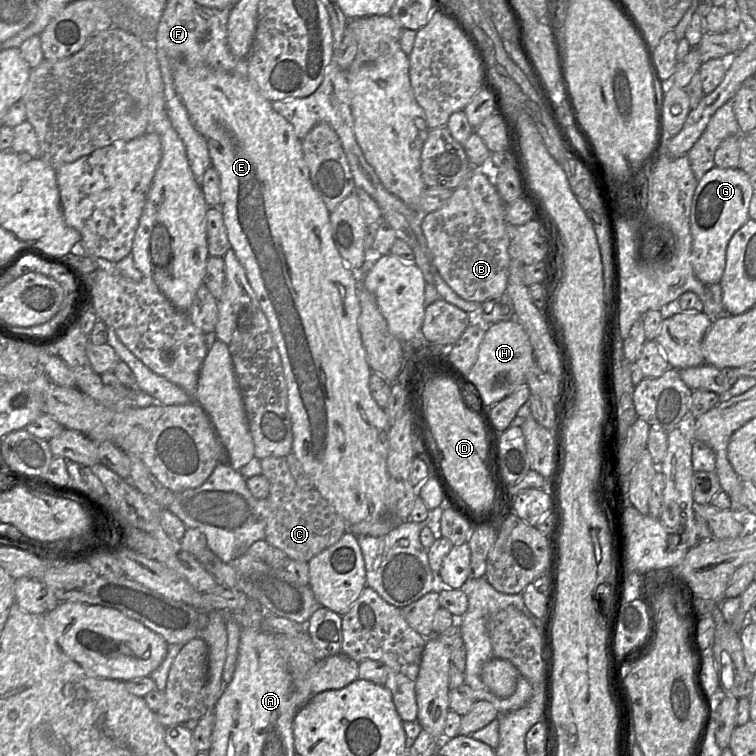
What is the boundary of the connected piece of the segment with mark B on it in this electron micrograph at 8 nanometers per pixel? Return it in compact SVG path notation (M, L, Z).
M491 155L482 166L473 166L464 181L453 190L449 201L440 209L423 214L422 230L427 240L432 263L449 287L461 298L482 303L506 292L508 277L508 237L504 202L489 179Z

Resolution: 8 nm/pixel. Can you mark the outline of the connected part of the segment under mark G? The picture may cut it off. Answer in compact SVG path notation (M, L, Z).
M714 167L698 181L690 210L692 235L691 264L695 276L704 284L720 282L726 264L726 249L733 234L749 217L754 189L749 174L740 168Z

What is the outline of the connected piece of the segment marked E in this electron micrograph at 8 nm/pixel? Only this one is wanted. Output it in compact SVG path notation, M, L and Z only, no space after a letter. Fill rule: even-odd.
M177 64L173 76L174 89L185 106L195 129L205 138L213 166L219 174L221 184L220 210L223 213L231 248L244 267L249 283L256 295L259 305L268 319L274 343L279 352L287 386L287 409L293 433L292 453L301 463L304 472L310 477L314 488L345 520L348 525L359 523L382 511L388 486L387 455L389 446L390 424L383 408L373 399L369 381L371 368L363 347L358 326L360 304L358 299L358 275L344 262L332 236L330 212L322 198L314 189L309 170L304 159L302 141L297 137L292 125L273 108L252 85L248 78L238 74L215 70L207 67L190 67Z

